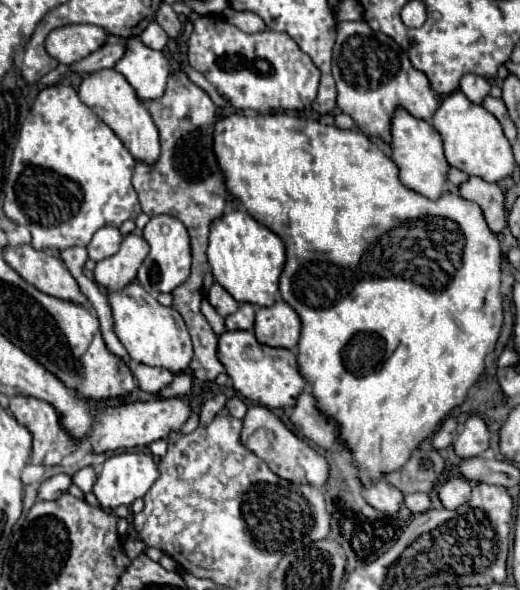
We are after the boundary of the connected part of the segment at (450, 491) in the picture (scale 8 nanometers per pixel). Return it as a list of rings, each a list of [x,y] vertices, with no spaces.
[[[450,477],[440,489],[438,489],[438,497],[444,505],[444,509],[458,509],[462,503],[470,501],[470,483],[462,477]]]

